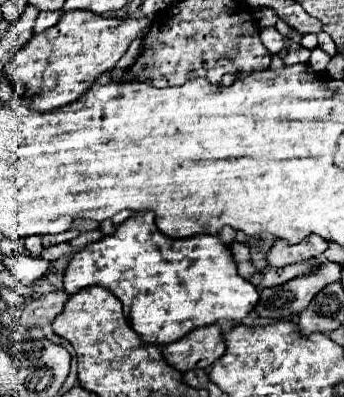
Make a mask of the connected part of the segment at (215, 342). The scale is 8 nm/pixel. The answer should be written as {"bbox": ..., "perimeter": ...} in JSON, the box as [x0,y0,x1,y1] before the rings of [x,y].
{"bbox":[162,324,226,372],"perimeter":[[[218,324],[198,328],[184,336],[178,342],[172,342],[162,348],[162,354],[170,366],[180,372],[194,368],[210,368],[226,352],[222,342],[222,330]]]}

